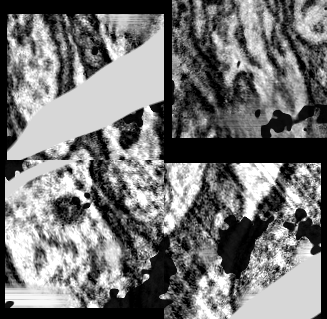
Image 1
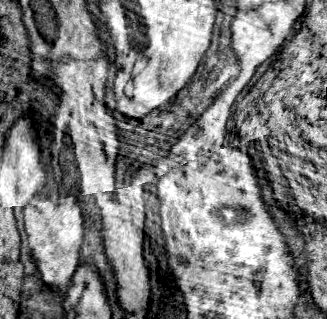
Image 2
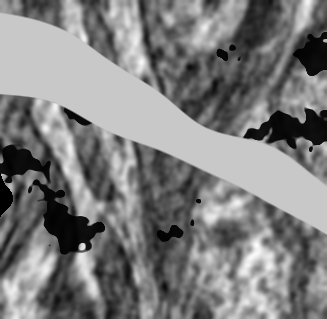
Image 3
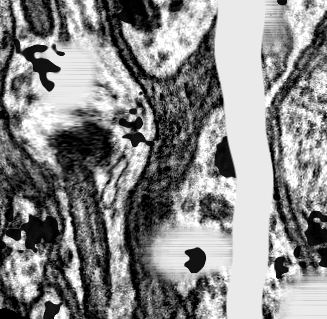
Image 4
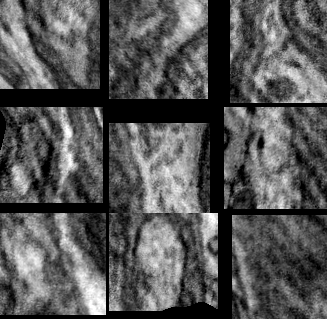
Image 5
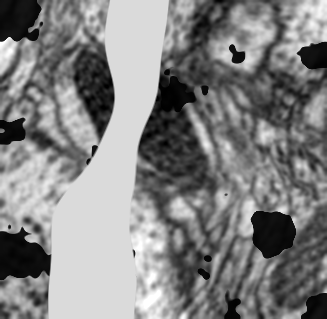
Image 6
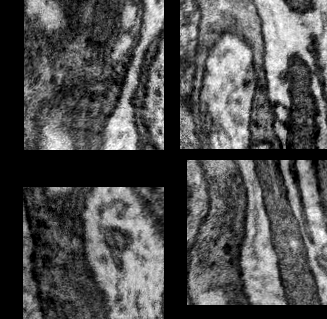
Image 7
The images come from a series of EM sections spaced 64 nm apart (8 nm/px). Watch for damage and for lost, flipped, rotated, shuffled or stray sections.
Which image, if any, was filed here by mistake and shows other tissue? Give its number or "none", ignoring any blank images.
6

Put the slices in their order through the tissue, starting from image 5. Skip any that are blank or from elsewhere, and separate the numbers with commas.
5, 7, 3, 4, 1, 2

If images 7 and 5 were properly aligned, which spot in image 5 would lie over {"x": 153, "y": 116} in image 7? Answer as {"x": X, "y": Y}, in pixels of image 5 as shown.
{"x": 290, "y": 9}

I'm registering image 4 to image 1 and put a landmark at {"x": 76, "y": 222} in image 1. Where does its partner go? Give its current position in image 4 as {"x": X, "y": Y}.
{"x": 211, "y": 222}

